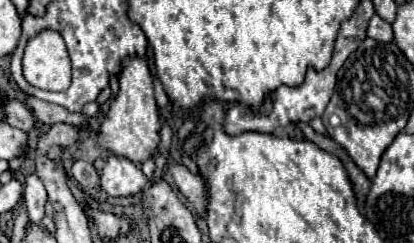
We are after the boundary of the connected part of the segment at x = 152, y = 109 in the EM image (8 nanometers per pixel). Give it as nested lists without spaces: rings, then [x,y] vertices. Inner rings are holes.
[[[139,55],[125,57],[121,61],[121,71],[119,71],[119,93],[113,99],[105,121],[99,127],[99,145],[103,149],[113,151],[115,155],[131,159],[133,163],[141,163],[155,153],[161,141],[159,131],[161,131],[159,111],[153,97],[153,77],[149,73],[147,61],[145,57]]]

